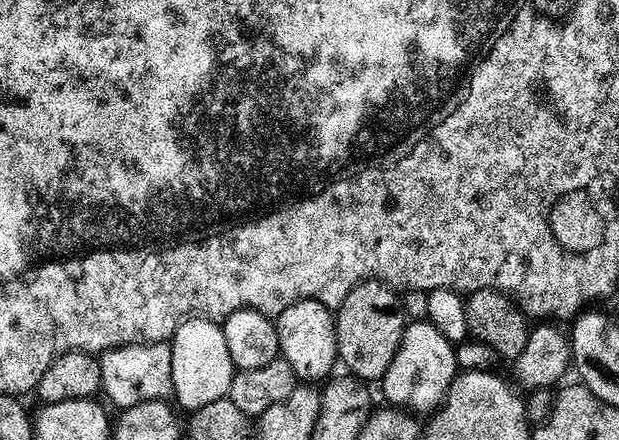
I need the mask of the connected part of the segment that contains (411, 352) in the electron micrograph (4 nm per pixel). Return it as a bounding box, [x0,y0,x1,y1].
[381,319,457,414]

